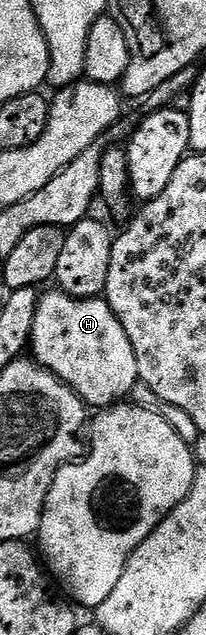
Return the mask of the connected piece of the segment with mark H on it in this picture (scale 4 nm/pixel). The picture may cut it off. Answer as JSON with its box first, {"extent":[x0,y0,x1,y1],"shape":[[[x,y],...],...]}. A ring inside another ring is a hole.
{"extent":[30,288,140,408],"shape":[[[52,288],[49,294],[41,293],[34,312],[30,354],[39,366],[46,367],[58,380],[66,383],[89,408],[107,408],[123,403],[140,382],[138,360],[134,360],[134,348],[130,348],[126,328],[118,324],[118,316],[114,316],[103,297],[72,298],[59,288]]]}

